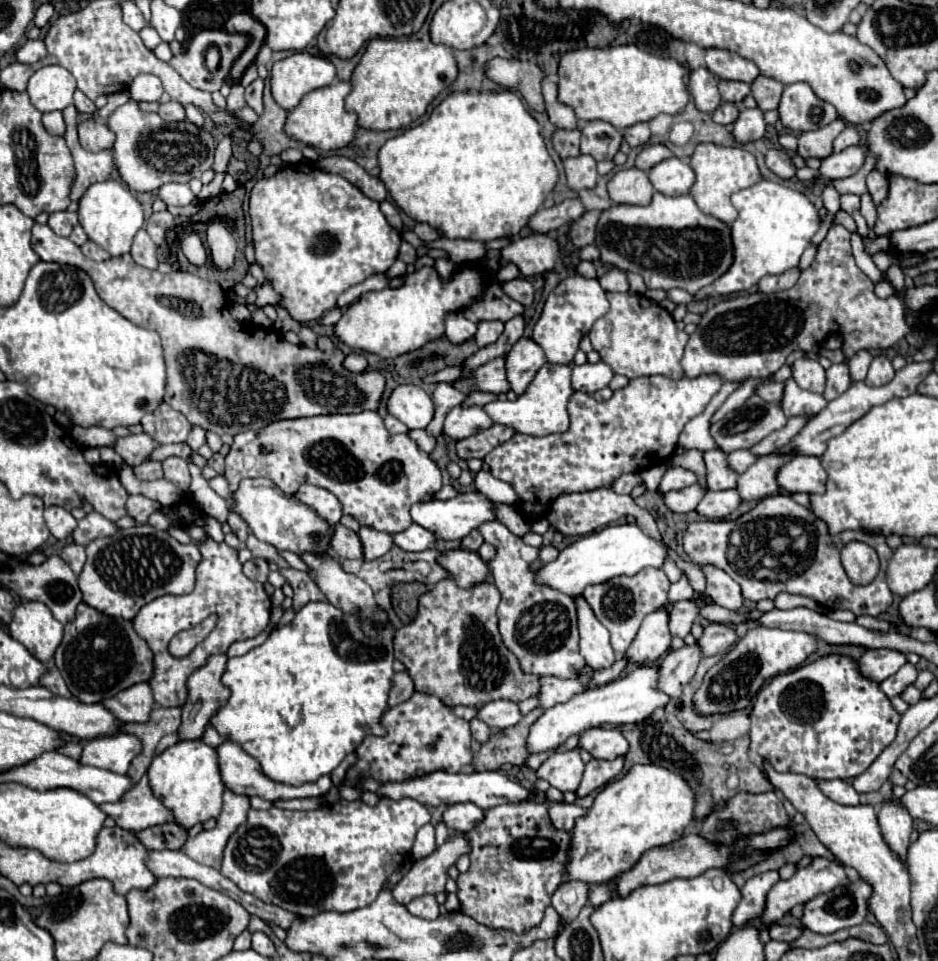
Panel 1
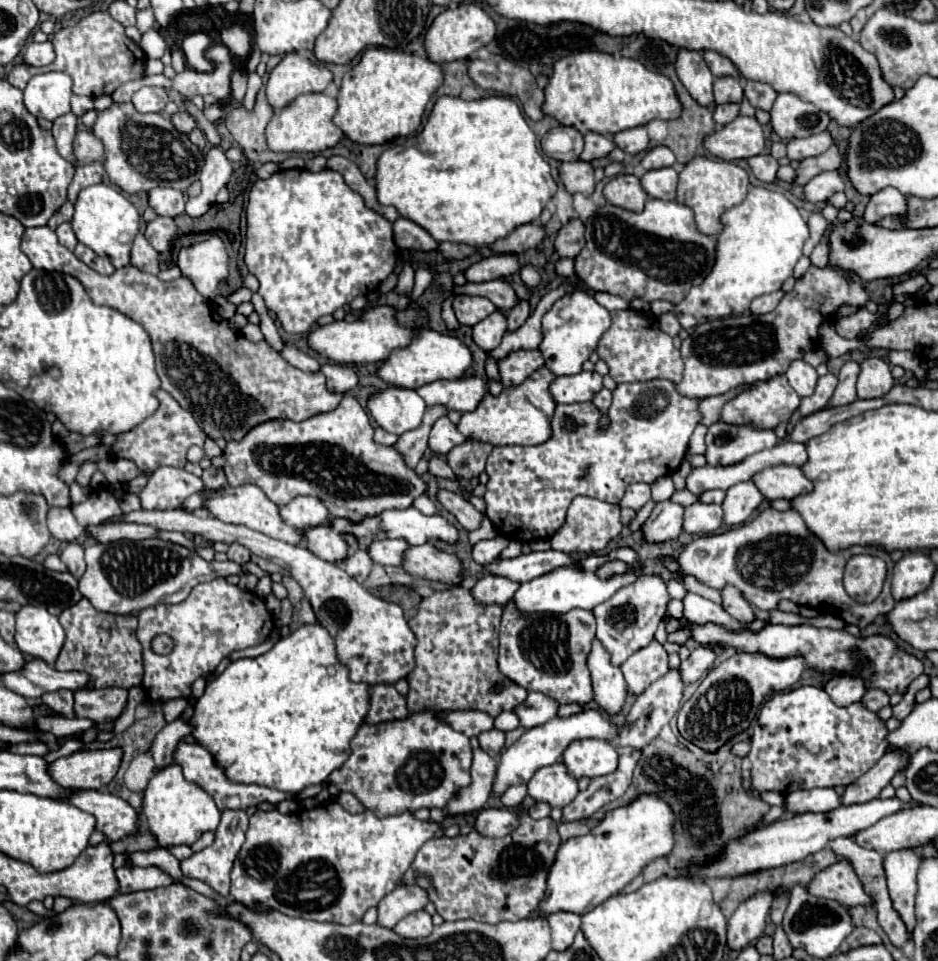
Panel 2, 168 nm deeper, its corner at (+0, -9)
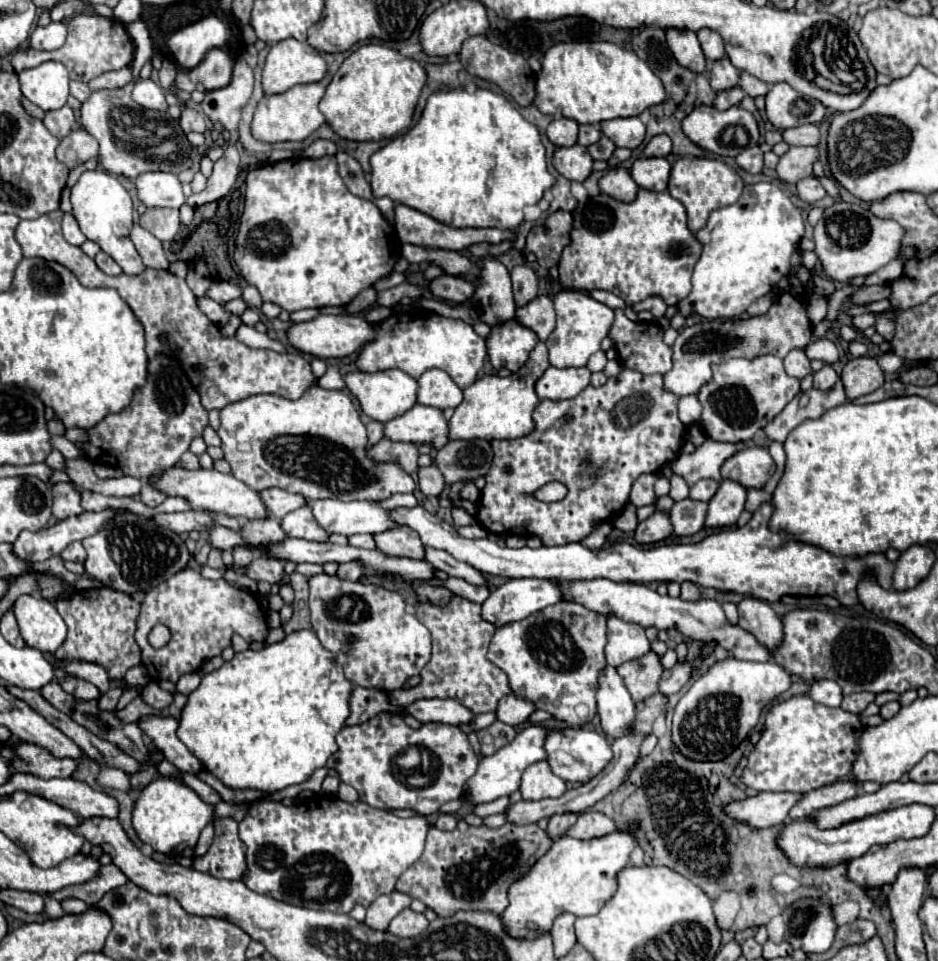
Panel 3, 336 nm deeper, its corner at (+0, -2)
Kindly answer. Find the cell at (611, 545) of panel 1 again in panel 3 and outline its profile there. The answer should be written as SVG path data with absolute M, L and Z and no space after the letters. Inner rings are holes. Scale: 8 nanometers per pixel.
M510 579L502 587L496 587L490 593L490 597L482 603L482 619L492 623L494 627L504 627L504 625L522 621L528 615L532 615L548 605L560 603L560 601L562 601L562 591L556 581L550 581L550 579Z

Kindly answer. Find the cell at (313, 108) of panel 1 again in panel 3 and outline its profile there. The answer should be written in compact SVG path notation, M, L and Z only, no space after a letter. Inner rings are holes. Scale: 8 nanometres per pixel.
M310 83L310 85L294 85L292 89L278 95L264 95L254 111L254 119L250 125L252 137L266 143L304 141L324 123L324 115L318 109L324 91L326 87L322 83Z

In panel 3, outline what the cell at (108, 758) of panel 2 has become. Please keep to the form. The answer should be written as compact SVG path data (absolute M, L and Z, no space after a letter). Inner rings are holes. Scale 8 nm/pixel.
M32 743L16 745L12 761L14 761L12 763L14 771L38 775L42 779L70 777L74 767L78 765L74 759L56 759L46 749L38 747L38 745L32 745Z

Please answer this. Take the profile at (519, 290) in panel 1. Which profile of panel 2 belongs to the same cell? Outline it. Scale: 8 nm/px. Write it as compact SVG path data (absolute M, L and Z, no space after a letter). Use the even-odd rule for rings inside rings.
M490 280L490 282L482 282L482 284L468 282L466 286L454 286L452 292L454 294L464 292L470 296L474 296L474 294L484 296L490 302L494 302L494 306L498 306L498 310L510 310L520 302L518 294L514 292L514 288L506 280Z

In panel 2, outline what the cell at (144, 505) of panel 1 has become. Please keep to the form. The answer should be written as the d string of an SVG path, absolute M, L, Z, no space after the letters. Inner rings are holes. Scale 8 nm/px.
M162 466L150 474L148 484L140 492L140 502L144 510L172 510L200 488L204 488L202 478L184 468Z

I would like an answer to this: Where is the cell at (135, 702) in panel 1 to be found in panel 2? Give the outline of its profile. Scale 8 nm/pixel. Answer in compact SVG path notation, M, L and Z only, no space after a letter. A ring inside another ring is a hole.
M106 688L106 690L76 690L74 692L74 714L88 718L94 724L116 722L128 706L128 690Z

